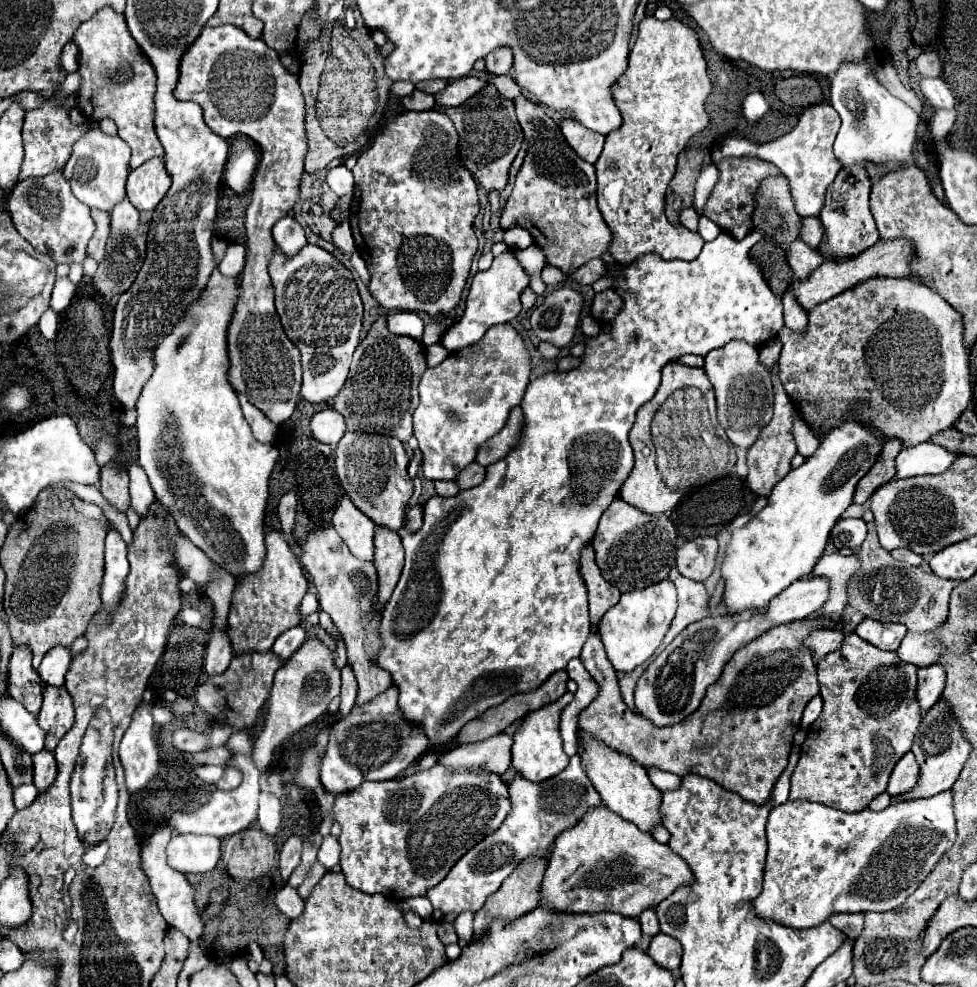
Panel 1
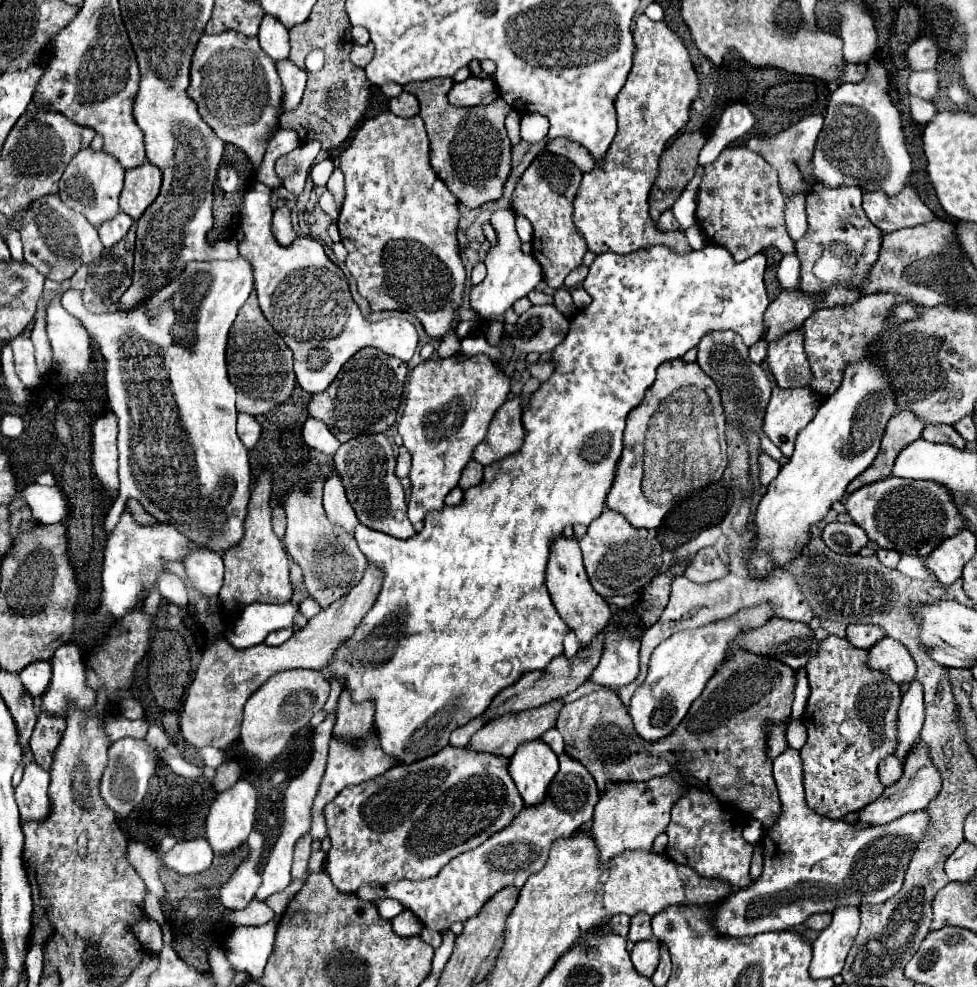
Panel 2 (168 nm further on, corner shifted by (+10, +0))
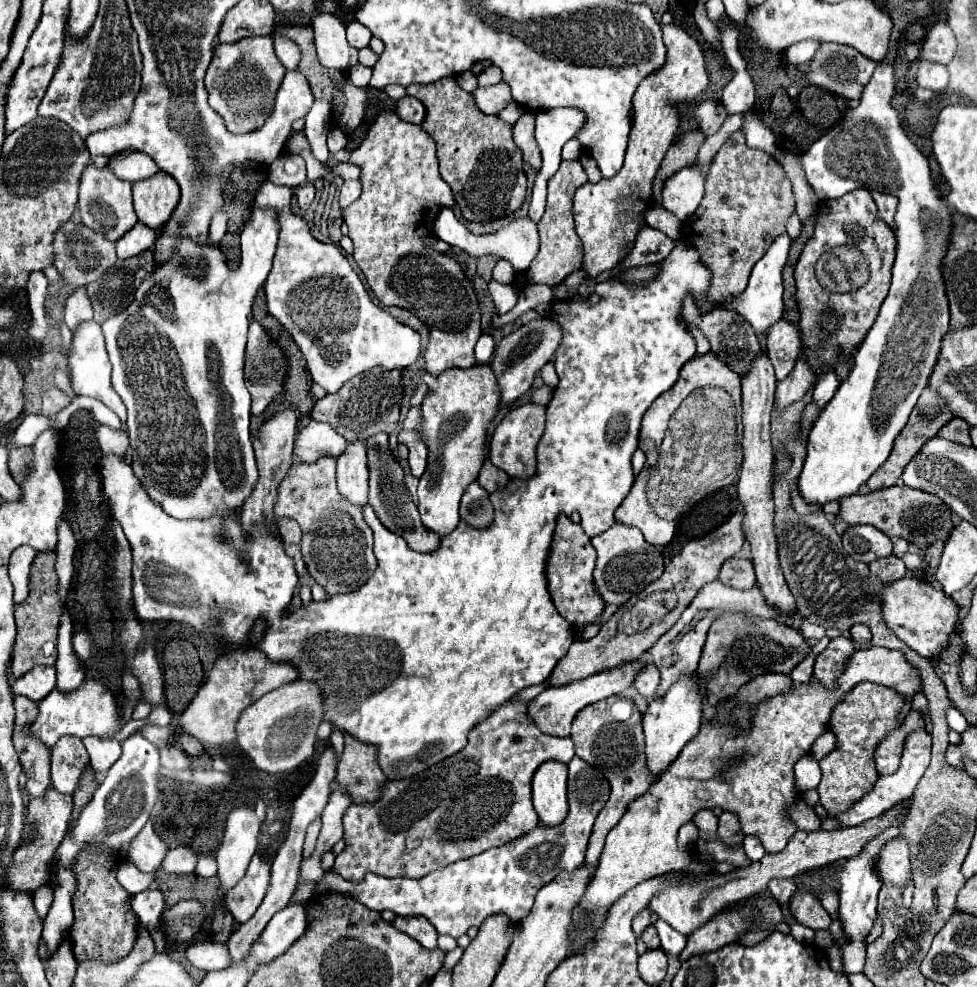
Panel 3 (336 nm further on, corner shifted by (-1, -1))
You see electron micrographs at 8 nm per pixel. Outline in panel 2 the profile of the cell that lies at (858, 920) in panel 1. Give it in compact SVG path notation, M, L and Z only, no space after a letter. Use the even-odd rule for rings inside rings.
M812 914L804 924L808 926L808 928L814 928L814 930L824 930L828 924L830 924L830 914Z

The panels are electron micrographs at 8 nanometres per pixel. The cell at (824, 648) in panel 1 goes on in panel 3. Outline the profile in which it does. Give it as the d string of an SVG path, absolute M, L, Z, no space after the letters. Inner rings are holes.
M727 613L711 625L699 661L699 673L709 677L707 701L717 705L721 699L715 699L715 695L733 695L743 683L761 673L791 673L797 663L803 661L809 653L811 641L807 641L797 627L789 627L775 619L759 619L745 613Z

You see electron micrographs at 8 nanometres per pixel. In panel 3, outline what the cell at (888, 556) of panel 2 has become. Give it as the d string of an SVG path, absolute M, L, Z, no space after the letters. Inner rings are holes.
M893 555L869 563L869 569L873 569L873 573L877 573L881 577L881 581L885 581L885 583L893 583L897 579L903 579L907 573L905 563Z

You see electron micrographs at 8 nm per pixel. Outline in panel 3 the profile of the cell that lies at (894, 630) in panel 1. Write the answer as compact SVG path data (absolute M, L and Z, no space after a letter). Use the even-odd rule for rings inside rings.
M853 625L851 627L851 637L859 645L867 645L871 641L871 631L867 625Z

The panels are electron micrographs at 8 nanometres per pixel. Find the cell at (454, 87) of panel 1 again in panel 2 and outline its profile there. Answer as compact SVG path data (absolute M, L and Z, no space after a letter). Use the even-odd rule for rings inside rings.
M470 76L466 82L454 84L448 100L454 106L486 106L492 104L492 100L498 100L498 88L492 78L476 78Z

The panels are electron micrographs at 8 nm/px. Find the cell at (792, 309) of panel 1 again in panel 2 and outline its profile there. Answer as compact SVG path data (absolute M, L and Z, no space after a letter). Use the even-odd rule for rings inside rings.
M798 330L788 332L788 336L770 342L766 360L780 388L810 386L812 372L802 344L804 340Z

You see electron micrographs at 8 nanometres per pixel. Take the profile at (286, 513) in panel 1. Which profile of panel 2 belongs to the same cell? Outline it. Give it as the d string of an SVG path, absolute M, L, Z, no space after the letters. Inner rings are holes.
M276 506L272 510L272 530L278 538L284 538L284 532L286 532L286 516L284 516L284 510L280 506Z

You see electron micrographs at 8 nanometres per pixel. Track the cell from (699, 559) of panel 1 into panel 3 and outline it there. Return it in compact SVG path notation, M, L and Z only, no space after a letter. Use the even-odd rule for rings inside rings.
M727 559L719 571L717 581L729 587L737 589L751 589L755 585L755 573L753 573L753 563L747 559Z

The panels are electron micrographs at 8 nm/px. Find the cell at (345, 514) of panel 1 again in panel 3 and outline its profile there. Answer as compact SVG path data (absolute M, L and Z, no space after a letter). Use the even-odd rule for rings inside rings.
M363 441L351 443L349 451L345 451L339 459L337 459L337 489L343 495L343 499L347 499L351 505L357 507L365 507L367 505L367 453L365 453L365 445Z

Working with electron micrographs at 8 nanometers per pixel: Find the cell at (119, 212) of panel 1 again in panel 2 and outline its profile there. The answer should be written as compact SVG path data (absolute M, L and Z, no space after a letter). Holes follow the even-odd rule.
M120 212L114 220L102 224L98 228L98 234L100 234L100 240L102 240L104 248L112 248L114 244L118 244L128 234L130 226L132 226L132 218L124 212Z

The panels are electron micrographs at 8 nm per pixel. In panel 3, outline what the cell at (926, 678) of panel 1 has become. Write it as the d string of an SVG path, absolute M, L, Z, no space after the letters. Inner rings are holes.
M927 727L915 729L905 737L905 747L903 747L903 755L901 755L901 767L897 773L881 777L877 781L877 785L873 787L871 793L867 793L865 797L861 797L861 801L857 801L853 805L853 809L849 809L847 813L841 813L839 821L843 823L843 827L851 827L851 825L859 825L867 819L873 819L877 815L881 815L883 811L887 811L889 807L893 807L895 803L899 803L901 799L909 799L913 795L913 789L917 785L917 781L923 777L927 765L929 765L929 753L931 753L931 735L927 731Z

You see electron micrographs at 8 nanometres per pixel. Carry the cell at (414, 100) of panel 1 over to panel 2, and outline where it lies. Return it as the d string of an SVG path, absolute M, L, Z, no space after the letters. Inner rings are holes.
M402 92L400 96L390 100L390 112L398 114L398 116L410 118L410 116L418 114L418 110L420 110L418 108L418 100L412 94L408 94L408 92Z

